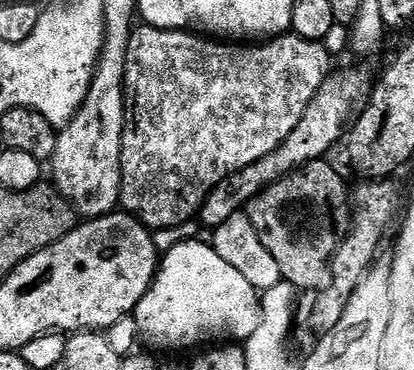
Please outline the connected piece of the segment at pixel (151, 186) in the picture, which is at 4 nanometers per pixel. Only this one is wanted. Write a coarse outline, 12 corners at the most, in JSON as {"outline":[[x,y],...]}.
{"outline":[[137,24],[119,208],[189,224],[333,68]]}

